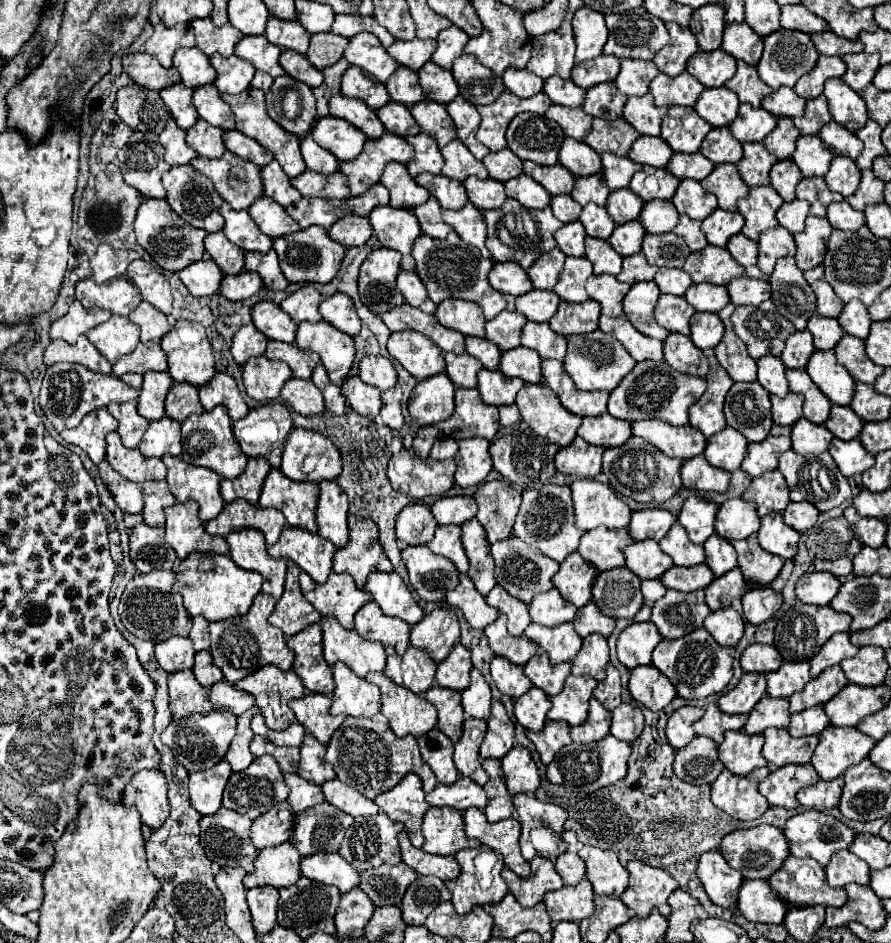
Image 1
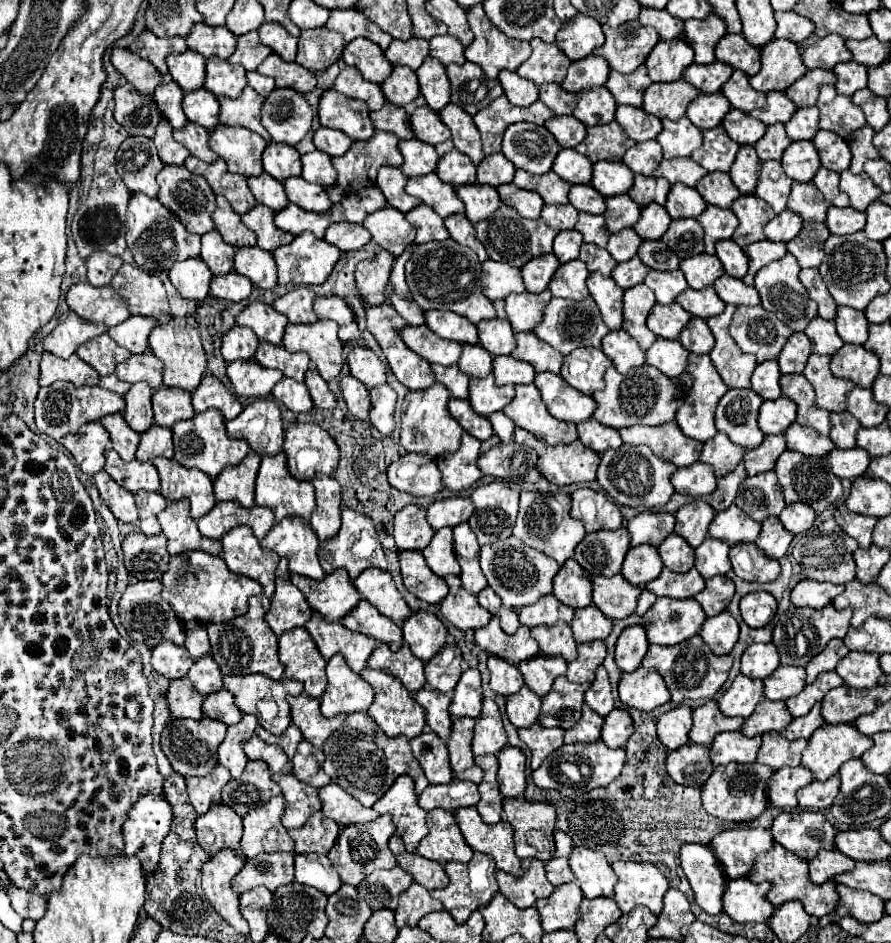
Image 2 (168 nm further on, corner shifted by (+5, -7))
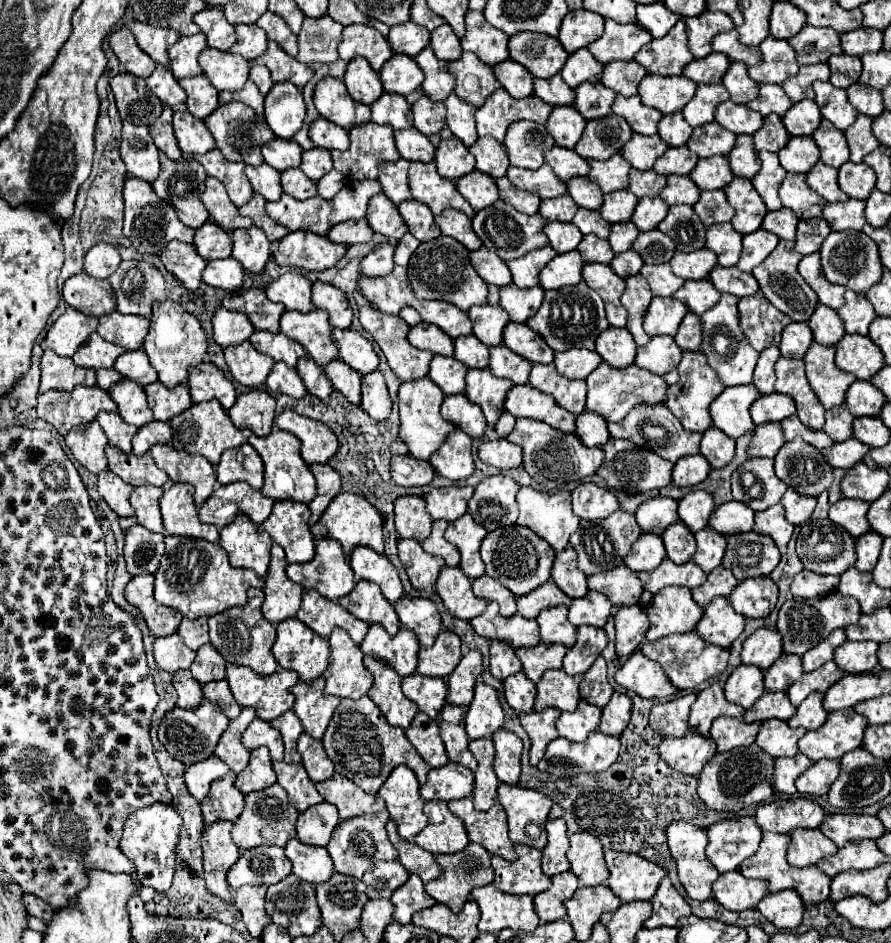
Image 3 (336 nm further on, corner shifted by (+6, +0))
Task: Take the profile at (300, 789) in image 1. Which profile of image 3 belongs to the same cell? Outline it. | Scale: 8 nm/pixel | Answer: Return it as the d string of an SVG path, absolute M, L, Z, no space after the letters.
M274 762L274 772L278 776L278 784L288 792L290 804L304 812L308 806L320 804L324 798L316 792L314 782L308 778L302 764L286 764L286 762Z

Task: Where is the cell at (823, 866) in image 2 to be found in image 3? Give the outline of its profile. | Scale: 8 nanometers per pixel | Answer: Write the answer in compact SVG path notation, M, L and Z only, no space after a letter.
M820 830L816 832L792 832L792 842L788 848L788 862L796 868L806 868L816 862L820 862L826 856L832 856L838 852L836 844L826 838Z

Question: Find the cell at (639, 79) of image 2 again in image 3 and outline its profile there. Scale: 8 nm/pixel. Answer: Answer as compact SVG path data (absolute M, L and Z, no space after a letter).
M636 60L624 62L624 64L610 62L604 66L602 84L622 96L634 96L638 92L640 80L644 76L646 76L646 70Z

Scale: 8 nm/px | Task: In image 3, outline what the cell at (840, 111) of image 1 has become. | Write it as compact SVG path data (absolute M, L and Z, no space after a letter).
M816 82L814 92L822 118L830 120L838 130L846 130L858 118L856 108L848 102L846 90L836 88L830 82Z

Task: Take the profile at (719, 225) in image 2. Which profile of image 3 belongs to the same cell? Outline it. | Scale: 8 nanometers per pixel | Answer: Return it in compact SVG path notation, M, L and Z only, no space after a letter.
M704 190L698 204L694 204L694 212L700 216L706 228L730 222L734 216L734 208L728 204L722 190Z

